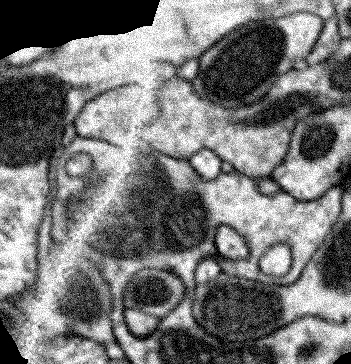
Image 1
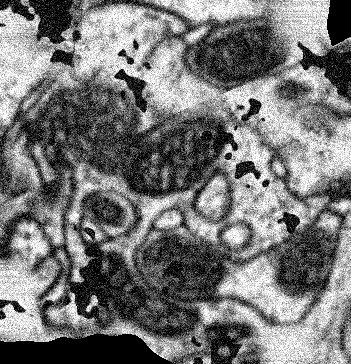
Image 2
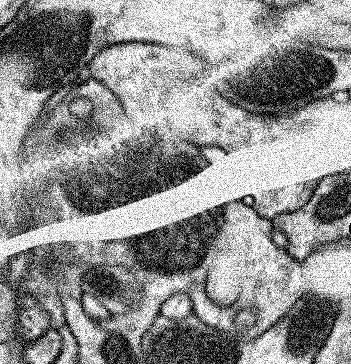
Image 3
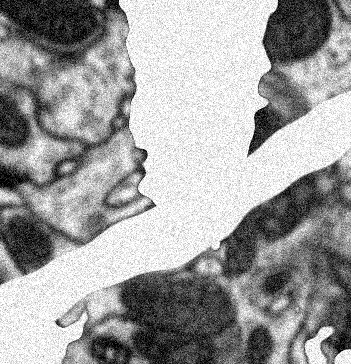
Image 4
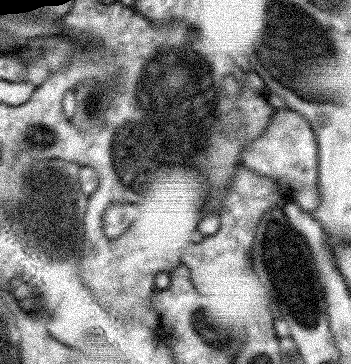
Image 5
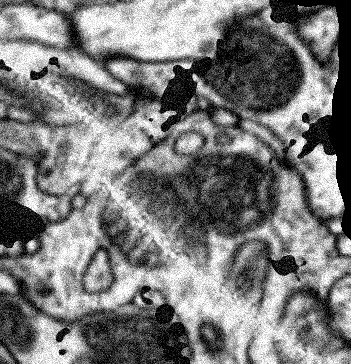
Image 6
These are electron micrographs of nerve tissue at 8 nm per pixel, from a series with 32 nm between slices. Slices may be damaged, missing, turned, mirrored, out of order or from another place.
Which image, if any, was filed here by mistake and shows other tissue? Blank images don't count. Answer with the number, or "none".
none

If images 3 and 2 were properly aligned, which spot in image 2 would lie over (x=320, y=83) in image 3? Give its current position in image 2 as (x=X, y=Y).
(x=275, y=61)

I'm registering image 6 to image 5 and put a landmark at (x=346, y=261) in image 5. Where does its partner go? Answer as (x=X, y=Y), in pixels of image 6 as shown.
(x=49, y=35)

